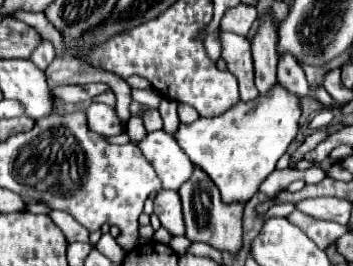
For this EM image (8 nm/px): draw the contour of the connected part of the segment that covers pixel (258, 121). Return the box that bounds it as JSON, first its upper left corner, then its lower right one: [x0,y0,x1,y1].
[175,85,299,203]

